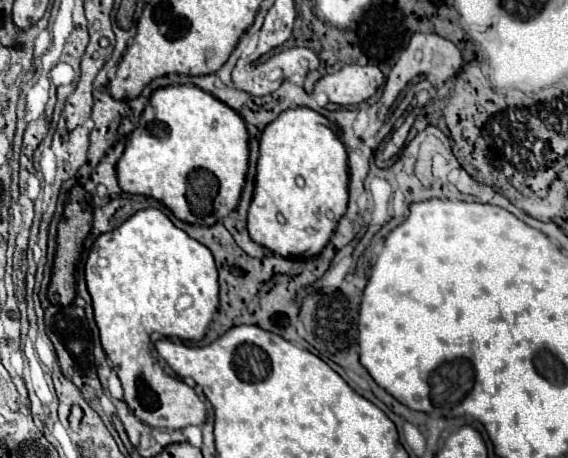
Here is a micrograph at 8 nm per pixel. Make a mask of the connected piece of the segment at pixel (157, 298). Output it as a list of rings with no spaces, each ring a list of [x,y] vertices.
[[[157,208],[139,210],[119,228],[101,234],[93,250],[107,260],[107,266],[85,270],[87,288],[93,298],[103,350],[125,388],[127,406],[153,428],[203,426],[205,404],[191,386],[161,370],[151,356],[149,342],[153,332],[179,336],[181,340],[201,340],[205,336],[219,306],[219,282],[211,250],[187,236]]]

